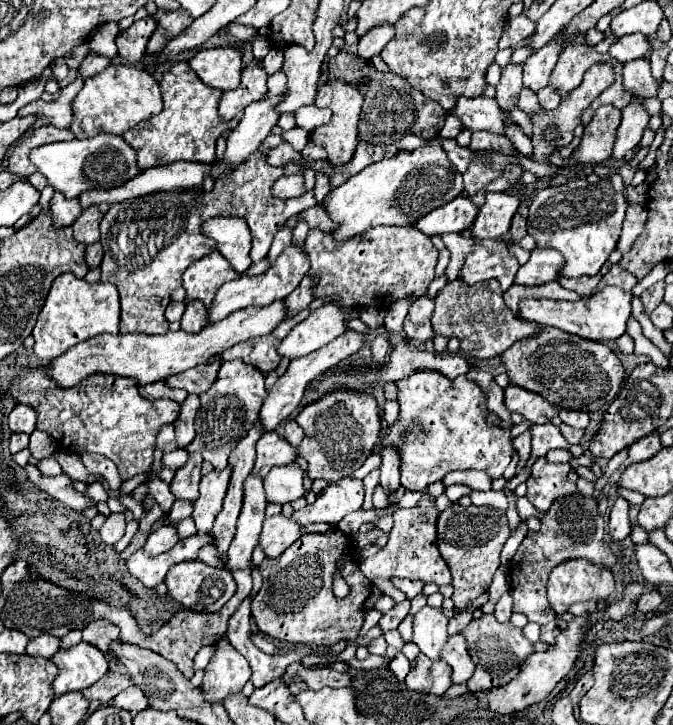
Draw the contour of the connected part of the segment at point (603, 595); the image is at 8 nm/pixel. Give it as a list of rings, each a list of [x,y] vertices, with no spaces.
[[[568,560],[558,564],[548,578],[548,602],[558,616],[566,614],[574,602],[606,600],[614,592],[614,576],[588,560]]]

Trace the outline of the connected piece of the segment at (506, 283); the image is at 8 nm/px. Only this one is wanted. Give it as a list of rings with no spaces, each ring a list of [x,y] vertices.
[[[476,240],[474,250],[468,254],[460,276],[466,284],[476,284],[488,278],[496,278],[503,292],[506,292],[516,276],[518,260],[512,252],[508,252],[508,244],[504,240]]]

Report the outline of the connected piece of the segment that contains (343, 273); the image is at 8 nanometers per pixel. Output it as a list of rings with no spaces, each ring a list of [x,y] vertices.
[[[376,226],[338,246],[334,246],[328,232],[310,230],[304,250],[310,258],[308,276],[314,278],[314,298],[324,300],[336,296],[336,304],[342,310],[364,306],[388,308],[398,300],[414,302],[418,296],[428,294],[438,262],[438,250],[430,238],[410,226]]]

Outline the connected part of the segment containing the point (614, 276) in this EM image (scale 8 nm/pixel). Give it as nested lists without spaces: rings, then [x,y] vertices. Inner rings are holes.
[[[612,264],[612,268],[610,268],[610,272],[606,274],[606,276],[602,276],[602,280],[600,280],[600,284],[590,292],[590,296],[594,296],[598,290],[602,290],[604,286],[618,286],[618,288],[622,288],[622,290],[626,290],[626,292],[630,292],[634,286],[636,286],[636,276],[632,276],[630,272],[626,272],[626,270],[622,270],[618,264]]]

